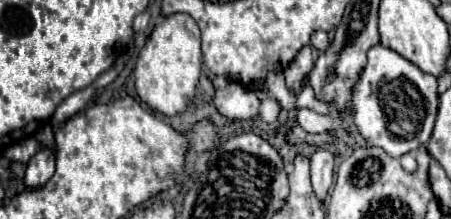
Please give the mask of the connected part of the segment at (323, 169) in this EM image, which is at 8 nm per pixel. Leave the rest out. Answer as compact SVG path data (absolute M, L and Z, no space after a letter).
M318 149L310 159L312 189L320 203L324 203L328 189L332 185L332 167L334 167L334 155L328 149Z

